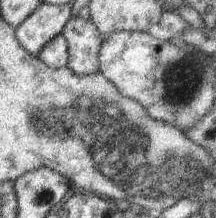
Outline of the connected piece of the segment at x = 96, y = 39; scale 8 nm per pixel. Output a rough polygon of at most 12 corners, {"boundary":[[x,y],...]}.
{"boundary":[[71,16],[61,35],[74,74],[99,72],[103,35]]}

